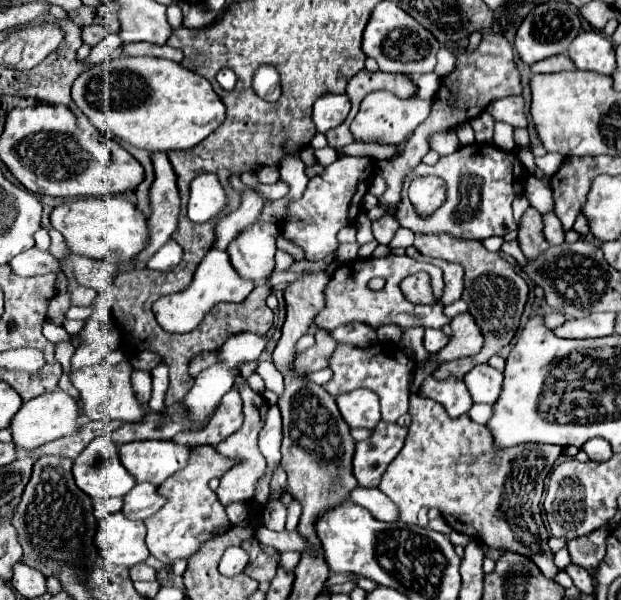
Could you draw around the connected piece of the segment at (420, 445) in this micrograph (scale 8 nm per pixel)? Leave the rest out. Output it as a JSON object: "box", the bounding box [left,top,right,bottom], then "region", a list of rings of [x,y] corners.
{"box":[380,394,562,578],"region":[[[422,394],[410,396],[408,414],[412,416],[412,422],[406,444],[390,462],[380,482],[380,490],[398,506],[398,520],[414,524],[420,508],[438,508],[452,530],[472,536],[474,540],[484,542],[488,548],[502,548],[524,554],[534,560],[546,578],[554,578],[560,570],[554,566],[554,556],[548,548],[548,532],[542,522],[540,498],[544,492],[544,478],[562,454],[562,448],[550,444],[526,444],[514,446],[510,450],[494,450],[486,426],[470,422],[468,414],[452,420],[436,400],[424,398]]]}

